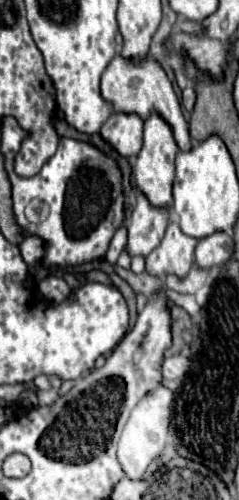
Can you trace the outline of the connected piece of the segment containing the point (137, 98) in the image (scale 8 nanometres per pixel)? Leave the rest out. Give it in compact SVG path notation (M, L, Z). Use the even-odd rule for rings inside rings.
M116 53L116 57L110 61L110 65L106 67L102 75L102 97L114 105L114 111L138 113L142 119L146 119L150 111L158 111L170 123L178 147L182 151L188 151L192 147L188 125L180 111L180 103L172 89L172 83L166 71L162 69L162 65L152 55L146 55L142 61L134 61L134 59L126 59L124 55Z

